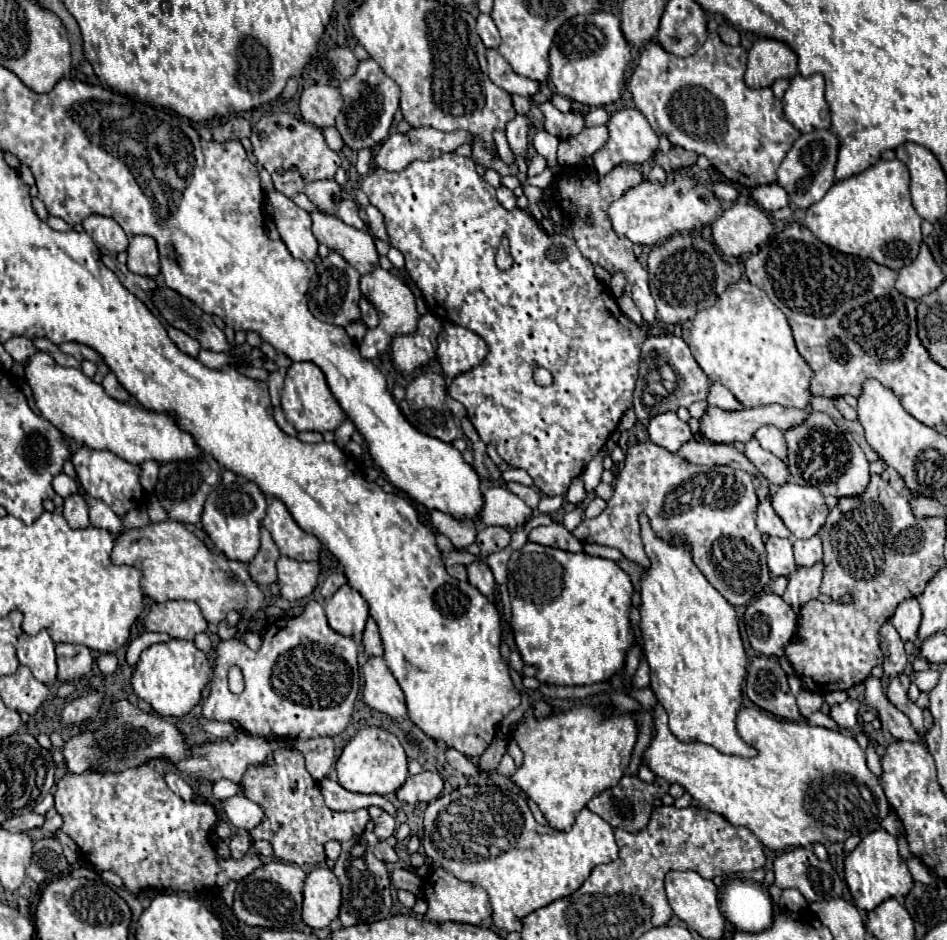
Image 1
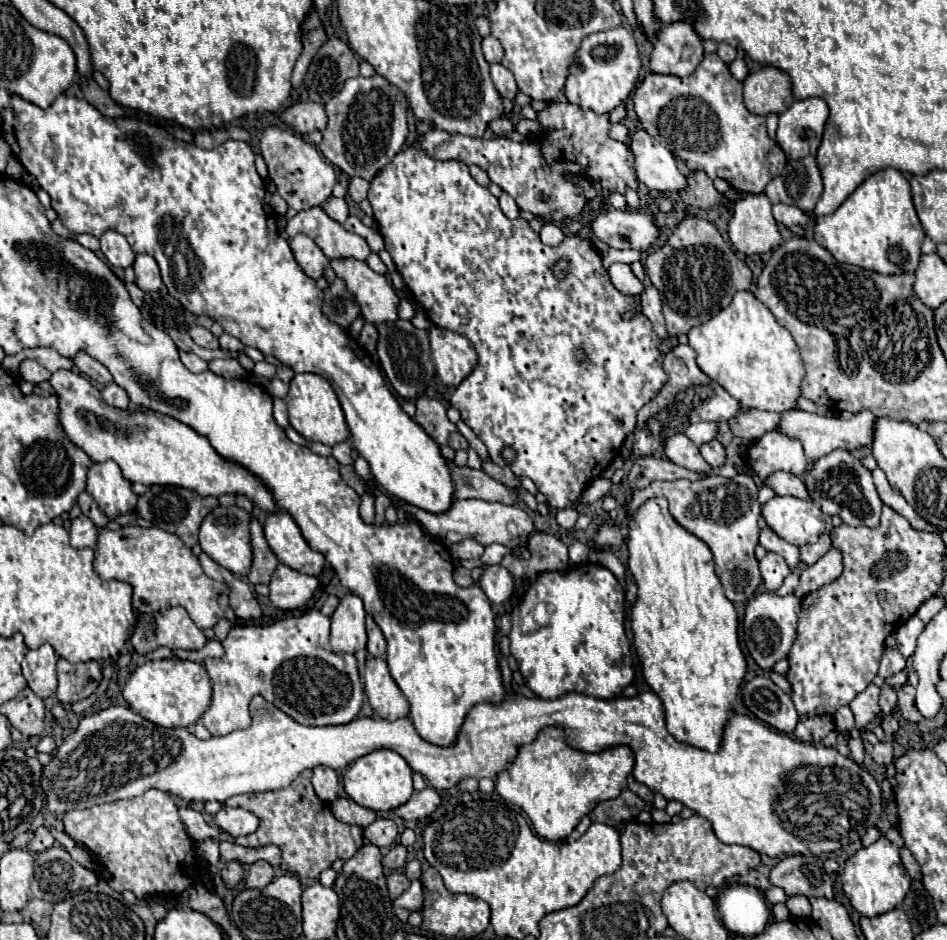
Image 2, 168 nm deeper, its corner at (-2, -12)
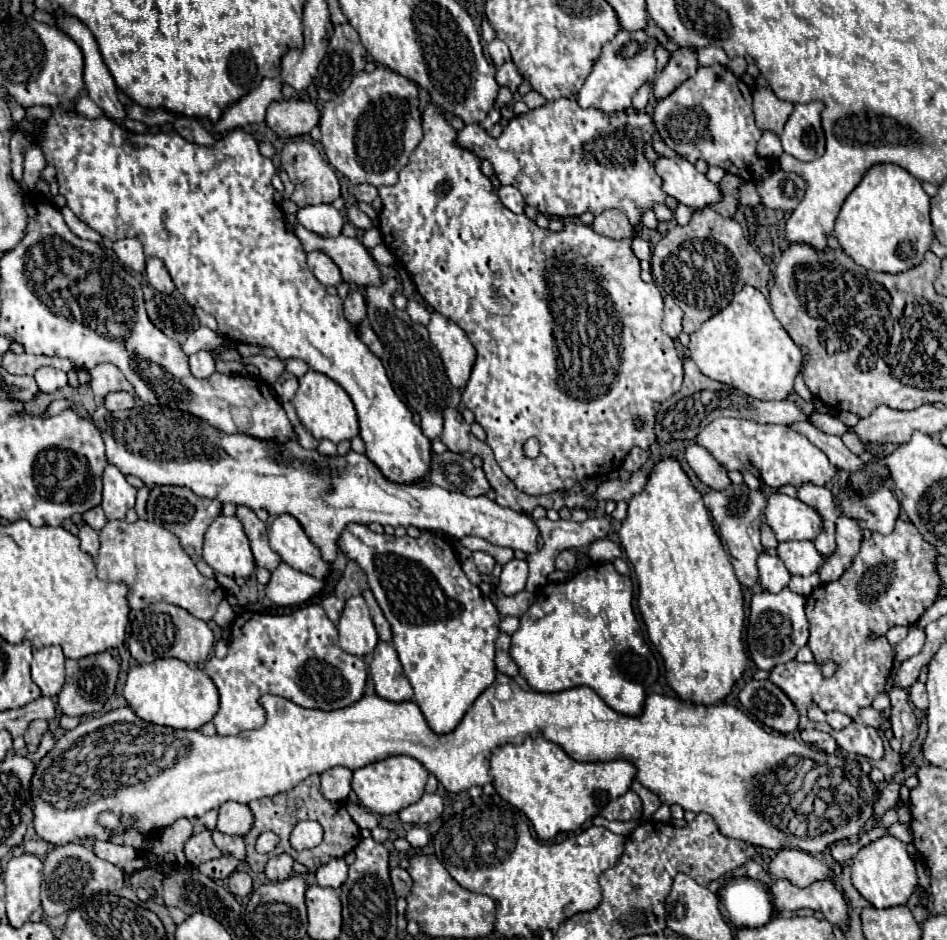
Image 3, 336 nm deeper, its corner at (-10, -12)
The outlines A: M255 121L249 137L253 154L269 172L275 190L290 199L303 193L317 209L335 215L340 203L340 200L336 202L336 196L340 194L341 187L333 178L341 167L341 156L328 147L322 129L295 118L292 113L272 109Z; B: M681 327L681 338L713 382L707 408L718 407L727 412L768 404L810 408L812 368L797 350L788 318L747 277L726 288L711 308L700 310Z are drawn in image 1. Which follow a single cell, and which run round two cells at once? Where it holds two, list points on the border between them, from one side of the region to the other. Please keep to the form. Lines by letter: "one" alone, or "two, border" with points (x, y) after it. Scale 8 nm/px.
A: two, border (332, 179), (326, 178), (310, 182), (303, 189), (303, 193)
B: two, border (713, 383), (721, 383), (745, 407)

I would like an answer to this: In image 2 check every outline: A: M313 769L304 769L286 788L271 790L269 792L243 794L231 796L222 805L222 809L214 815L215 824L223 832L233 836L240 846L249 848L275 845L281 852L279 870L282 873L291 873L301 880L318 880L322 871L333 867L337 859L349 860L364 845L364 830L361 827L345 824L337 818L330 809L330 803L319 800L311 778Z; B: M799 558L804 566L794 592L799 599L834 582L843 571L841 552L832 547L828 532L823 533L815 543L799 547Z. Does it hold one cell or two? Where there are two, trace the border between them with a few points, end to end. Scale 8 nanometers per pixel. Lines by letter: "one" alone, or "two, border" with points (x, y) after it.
A: two, border (225, 804), (244, 807), (259, 820), (254, 831), (240, 835), (236, 840)
B: two, border (832, 547), (816, 561), (804, 566)

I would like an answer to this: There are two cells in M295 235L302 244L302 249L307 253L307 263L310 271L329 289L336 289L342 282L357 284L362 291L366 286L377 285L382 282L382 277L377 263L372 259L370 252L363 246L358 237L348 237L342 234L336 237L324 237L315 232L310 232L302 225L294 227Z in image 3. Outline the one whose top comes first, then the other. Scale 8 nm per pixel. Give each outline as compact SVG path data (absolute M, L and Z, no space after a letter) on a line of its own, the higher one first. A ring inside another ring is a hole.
M296 225L294 231L305 253L315 250L324 252L340 268L340 273L347 283L357 284L364 291L366 286L382 282L377 263L358 237L342 234L324 237L310 232L302 225Z
M315 250L314 252L307 253L307 263L310 271L327 288L336 289L339 284L345 282L340 273L340 268L324 252Z

